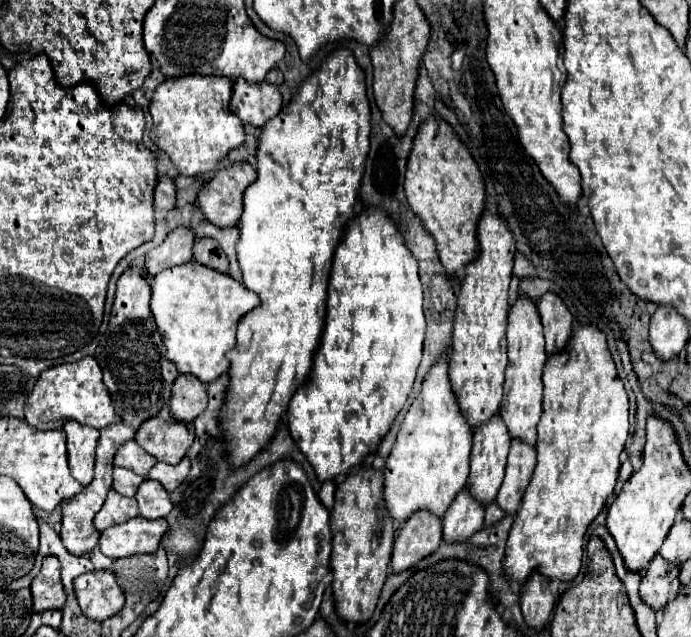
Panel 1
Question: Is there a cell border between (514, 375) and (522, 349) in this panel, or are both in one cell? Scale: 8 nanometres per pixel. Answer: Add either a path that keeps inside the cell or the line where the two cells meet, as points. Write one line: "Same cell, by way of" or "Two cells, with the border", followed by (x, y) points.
Same cell, by way of (517, 374)

